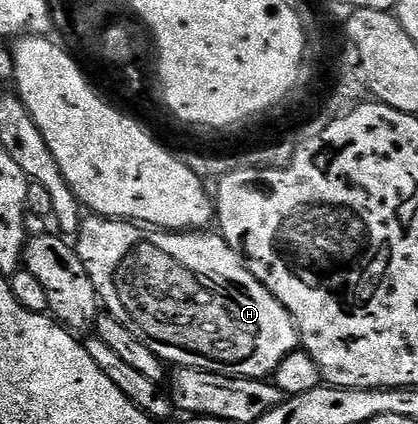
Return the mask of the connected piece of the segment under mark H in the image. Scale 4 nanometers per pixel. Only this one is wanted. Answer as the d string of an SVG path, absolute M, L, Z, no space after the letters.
M91 214L84 219L83 225L79 227L77 251L97 290L102 307L113 318L117 318L117 322L121 322L121 326L125 326L125 330L129 330L129 334L133 334L133 338L141 338L141 342L145 342L145 346L149 346L149 350L153 350L153 354L157 354L160 360L168 365L181 368L200 368L222 376L242 376L244 380L263 380L274 374L277 366L290 352L296 351L300 347L299 331L295 328L289 310L285 310L285 306L281 306L281 302L277 302L277 298L273 298L273 294L269 294L267 287L261 282L257 282L257 278L253 278L242 255L236 249L231 248L226 240L214 231L160 230L154 226L144 226L130 220L117 220Z

